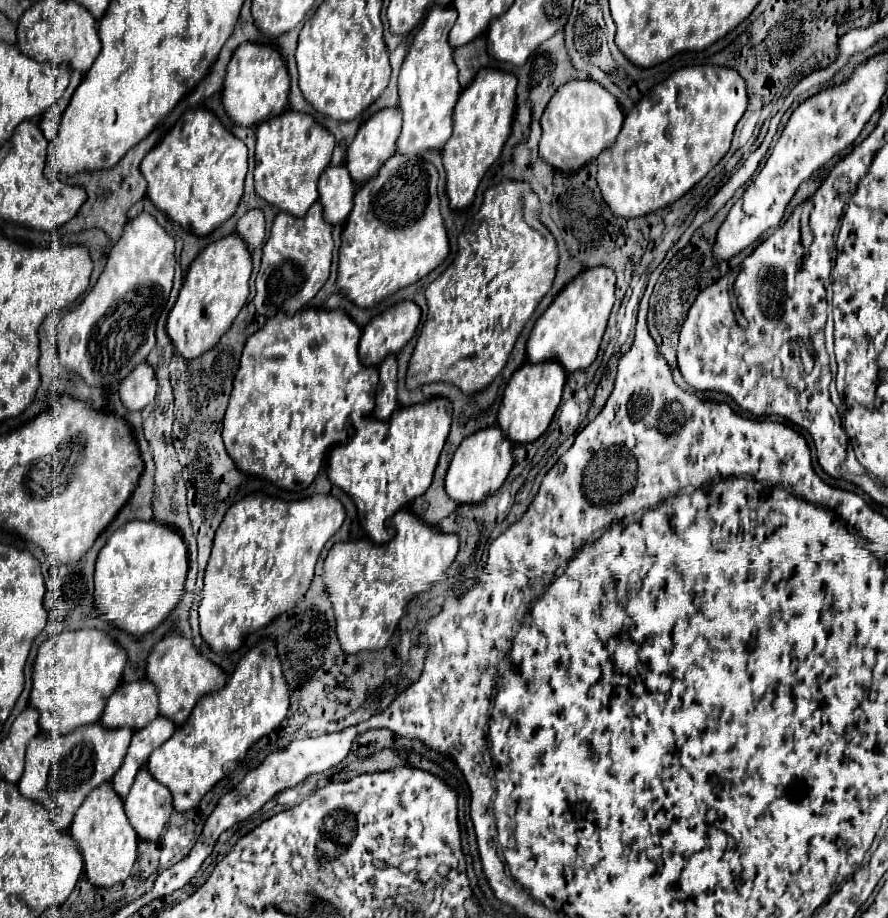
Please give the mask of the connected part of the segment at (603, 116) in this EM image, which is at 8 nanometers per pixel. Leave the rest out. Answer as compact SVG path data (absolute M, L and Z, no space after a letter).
M573 80L555 92L541 116L543 136L539 142L541 158L561 172L575 172L597 158L607 146L613 146L623 128L625 114L617 98L593 80Z

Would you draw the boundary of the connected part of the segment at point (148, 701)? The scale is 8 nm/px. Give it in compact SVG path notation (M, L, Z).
M147 680L123 682L107 700L101 724L107 728L139 730L159 716L159 702L155 686Z

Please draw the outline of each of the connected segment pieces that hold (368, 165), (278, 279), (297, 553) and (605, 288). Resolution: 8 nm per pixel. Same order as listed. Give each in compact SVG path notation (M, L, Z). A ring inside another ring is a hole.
M383 108L383 110L375 112L367 122L361 124L355 140L351 142L351 146L347 150L347 160L345 160L345 166L355 184L363 184L369 178L373 178L377 174L377 170L383 166L383 162L395 154L399 130L401 130L399 108Z
M315 202L305 218L293 218L287 212L277 214L269 240L263 246L261 270L257 274L255 286L257 296L253 304L257 312L265 318L273 318L277 312L285 312L287 316L301 310L327 282L331 268L331 224L323 218L323 206Z
M255 492L235 502L215 532L199 606L201 636L211 650L233 652L245 636L291 610L307 592L319 554L343 520L343 504L327 494L285 501Z
M605 266L587 268L575 276L551 302L551 306L537 318L529 340L527 358L529 362L543 362L555 358L567 372L585 370L597 358L599 344L607 326L615 302L615 272Z

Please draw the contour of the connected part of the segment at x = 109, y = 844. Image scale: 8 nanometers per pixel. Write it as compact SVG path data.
M103 782L99 790L91 790L87 802L83 802L83 806L79 806L79 810L75 812L75 822L71 824L69 832L83 850L85 876L93 886L107 888L129 878L135 864L139 838L123 812L123 798L115 794L109 782Z

